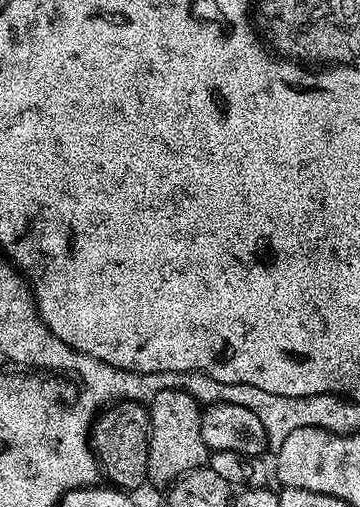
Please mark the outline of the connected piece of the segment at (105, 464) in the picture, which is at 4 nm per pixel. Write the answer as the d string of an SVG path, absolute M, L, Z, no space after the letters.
M119 400L110 404L94 420L91 429L91 447L97 457L100 471L110 485L121 490L134 490L146 483L149 475L149 409L135 400Z

